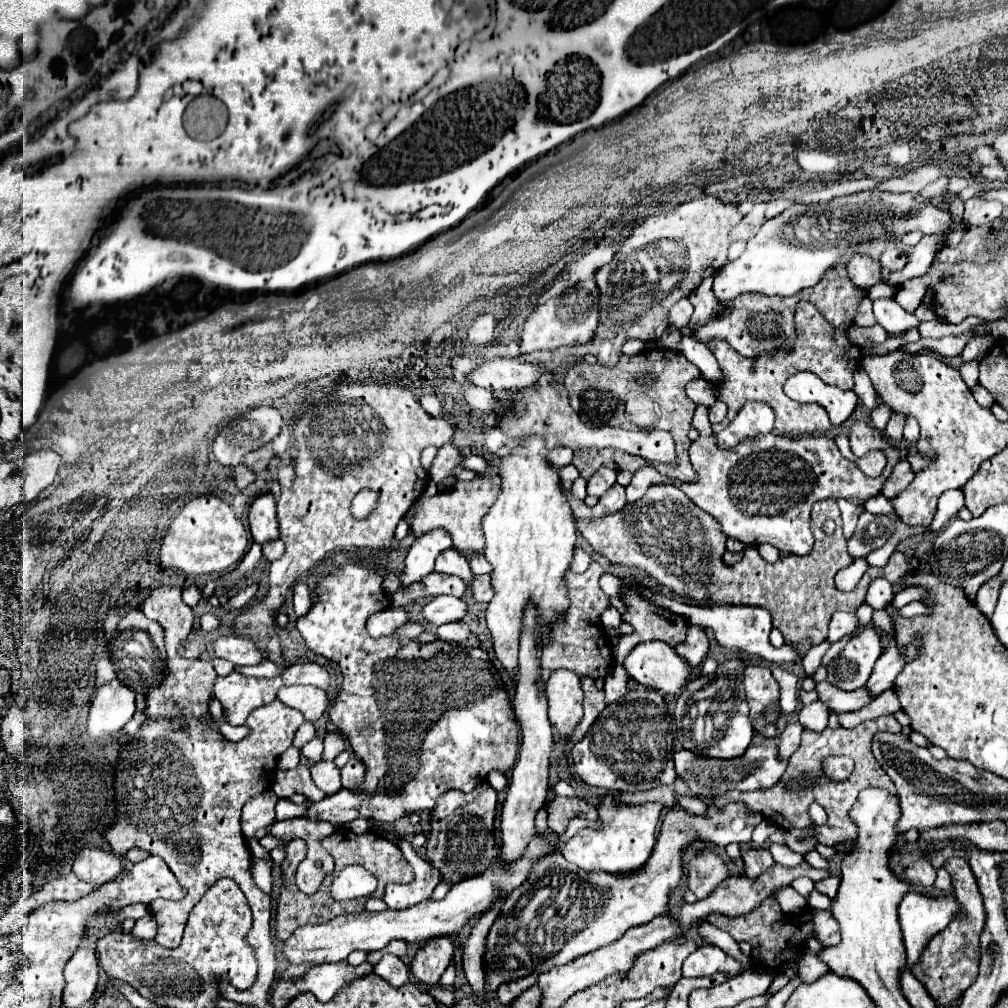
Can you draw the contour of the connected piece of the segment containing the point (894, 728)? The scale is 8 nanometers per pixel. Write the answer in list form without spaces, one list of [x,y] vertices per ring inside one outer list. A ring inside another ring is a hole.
[[[887,715],[887,717],[873,719],[873,721],[865,721],[865,723],[857,725],[855,729],[843,729],[843,727],[831,729],[831,727],[827,727],[821,733],[803,731],[799,749],[791,755],[787,771],[783,773],[781,781],[773,789],[757,789],[757,791],[747,791],[747,793],[727,791],[719,797],[705,797],[705,803],[721,809],[727,803],[741,801],[741,803],[745,803],[747,809],[761,813],[763,817],[767,817],[769,821],[773,821],[781,829],[813,829],[815,837],[821,837],[825,833],[825,841],[819,841],[821,845],[833,847],[839,841],[855,841],[857,827],[849,821],[849,809],[853,807],[857,793],[865,787],[879,787],[879,789],[889,789],[891,793],[895,793],[891,779],[881,769],[881,765],[877,765],[877,759],[871,753],[871,739],[877,731],[901,733],[901,725],[897,723],[897,719],[893,715]],[[831,755],[847,755],[855,761],[855,771],[851,773],[851,777],[847,781],[831,783],[823,775],[821,759],[831,757]],[[811,803],[819,803],[827,811],[825,825],[813,825],[813,821],[809,817],[809,805]]]

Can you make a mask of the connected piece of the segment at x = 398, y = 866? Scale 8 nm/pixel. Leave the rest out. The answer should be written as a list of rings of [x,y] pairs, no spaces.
[[[349,831],[349,837],[343,835],[343,833],[333,833],[333,835],[325,837],[321,843],[335,859],[335,875],[347,865],[361,865],[379,881],[377,891],[373,893],[373,897],[383,897],[387,883],[409,883],[409,881],[413,881],[413,869],[403,859],[401,849],[395,843],[387,841],[385,837],[379,837],[373,831],[367,831],[363,835],[357,835],[357,833]]]

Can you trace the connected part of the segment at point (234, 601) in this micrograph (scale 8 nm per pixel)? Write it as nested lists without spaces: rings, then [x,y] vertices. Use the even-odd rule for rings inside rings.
[[[249,585],[249,587],[245,587],[243,591],[235,593],[235,595],[229,599],[229,603],[227,603],[227,611],[235,611],[235,609],[245,607],[245,603],[247,603],[255,593],[257,593],[257,585]]]

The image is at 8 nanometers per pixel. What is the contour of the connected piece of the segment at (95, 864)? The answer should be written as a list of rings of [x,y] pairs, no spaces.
[[[85,847],[73,863],[73,873],[79,879],[89,881],[97,887],[107,881],[113,881],[121,873],[121,869],[121,857],[97,847]]]

